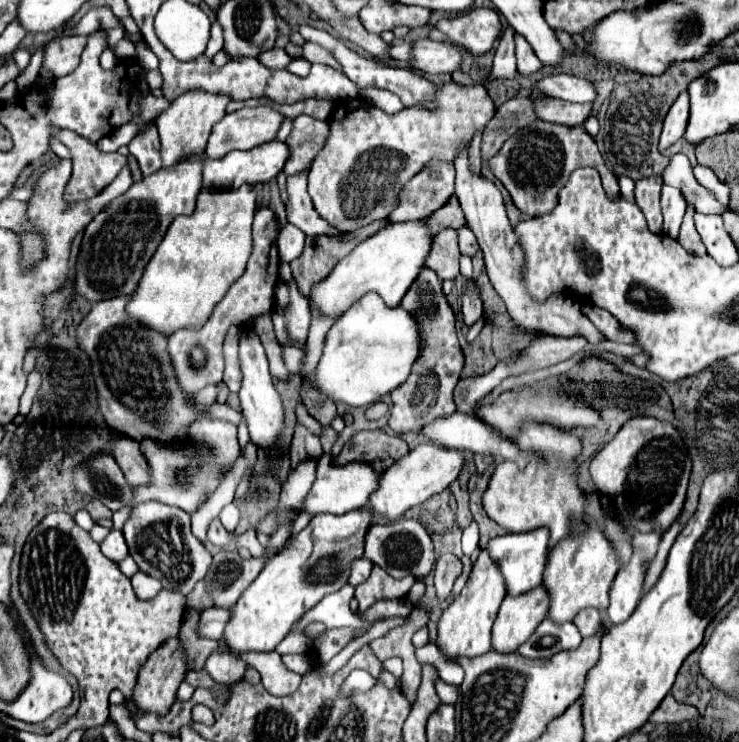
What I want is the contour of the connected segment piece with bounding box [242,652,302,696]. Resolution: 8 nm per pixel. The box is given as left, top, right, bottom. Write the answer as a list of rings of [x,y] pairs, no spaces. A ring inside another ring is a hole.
[[[244,652],[242,660],[260,672],[264,688],[274,696],[288,696],[300,686],[302,676],[290,672],[276,652]]]

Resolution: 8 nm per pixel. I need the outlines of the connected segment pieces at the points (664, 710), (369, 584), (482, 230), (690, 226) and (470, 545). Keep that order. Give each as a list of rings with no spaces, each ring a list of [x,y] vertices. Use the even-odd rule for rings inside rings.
[[[668,694],[662,700],[662,704],[652,712],[648,722],[652,722],[652,724],[670,724],[670,722],[684,722],[684,720],[694,722],[696,718],[698,718],[698,712],[692,706],[676,704],[672,694]]]
[[[374,566],[370,578],[356,586],[356,600],[360,602],[360,610],[370,608],[374,602],[382,598],[402,598],[408,594],[412,584],[416,582],[414,576],[404,576],[400,580],[392,578],[390,574],[382,572],[382,568]]]
[[[468,146],[458,150],[458,154],[454,158],[454,166],[456,166],[456,198],[462,206],[468,226],[472,228],[472,232],[478,238],[480,250],[484,252],[488,278],[490,278],[494,290],[498,292],[498,296],[504,300],[506,310],[512,316],[512,320],[522,328],[530,328],[530,332],[544,332],[544,334],[566,336],[566,338],[568,336],[584,336],[590,344],[598,344],[604,336],[594,328],[594,324],[590,324],[590,320],[586,320],[586,316],[582,316],[580,304],[576,304],[576,300],[572,296],[552,294],[548,300],[538,302],[528,294],[526,284],[522,280],[524,252],[514,234],[514,228],[510,226],[510,220],[506,216],[502,194],[488,178],[478,176],[470,170]]]
[[[688,208],[686,210],[686,216],[684,216],[684,222],[682,222],[682,228],[680,228],[680,234],[678,234],[678,242],[682,244],[682,248],[686,248],[686,252],[694,254],[694,256],[704,256],[706,254],[706,248],[694,228],[694,210]]]
[[[474,520],[470,523],[469,527],[463,530],[461,545],[462,551],[465,555],[472,555],[473,551],[477,548],[479,541],[479,528]]]

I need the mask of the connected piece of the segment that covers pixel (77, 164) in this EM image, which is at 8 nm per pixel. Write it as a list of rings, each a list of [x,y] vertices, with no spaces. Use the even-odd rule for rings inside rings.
[[[58,132],[58,140],[72,152],[74,172],[66,186],[66,200],[88,200],[100,194],[128,164],[128,158],[114,152],[104,154],[90,144],[90,140],[82,140],[74,132]]]

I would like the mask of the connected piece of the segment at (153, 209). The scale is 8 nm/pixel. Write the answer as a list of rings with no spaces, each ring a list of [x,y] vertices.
[[[202,152],[200,156],[186,156],[182,162],[170,166],[170,168],[160,168],[158,172],[142,178],[140,182],[132,184],[130,190],[110,202],[86,228],[84,238],[82,238],[82,248],[78,254],[78,264],[76,264],[76,288],[86,296],[90,302],[98,300],[108,300],[114,296],[124,296],[132,294],[144,274],[146,264],[154,256],[160,240],[164,238],[170,222],[186,214],[190,216],[196,208],[196,196],[202,188],[202,168],[204,168],[206,154]]]

